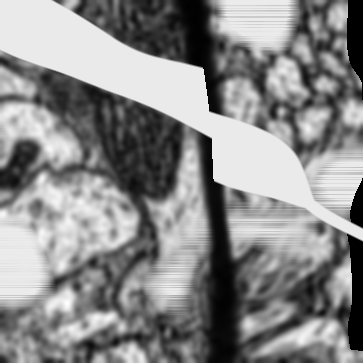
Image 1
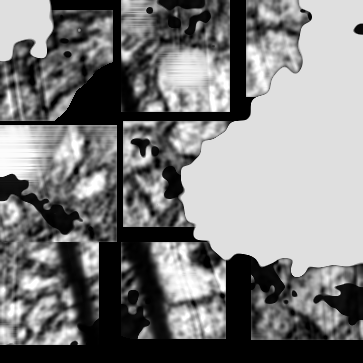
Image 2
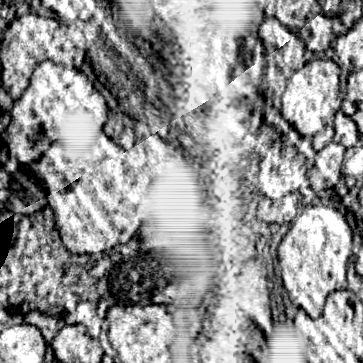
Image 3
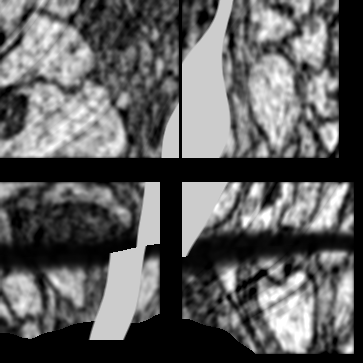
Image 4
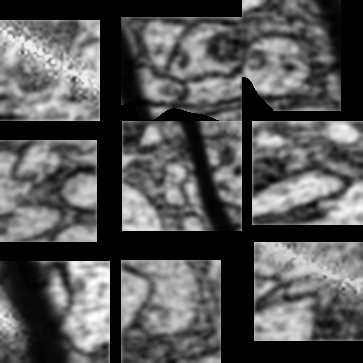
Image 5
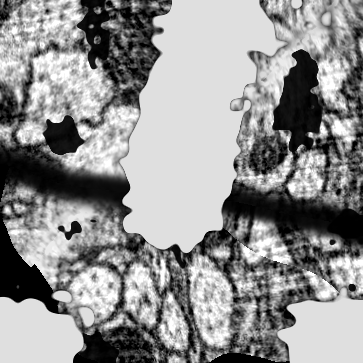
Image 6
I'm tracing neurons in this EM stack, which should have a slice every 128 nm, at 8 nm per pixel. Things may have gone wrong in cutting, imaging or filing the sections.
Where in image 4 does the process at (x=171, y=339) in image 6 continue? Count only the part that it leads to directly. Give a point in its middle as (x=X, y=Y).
(x=23, y=293)

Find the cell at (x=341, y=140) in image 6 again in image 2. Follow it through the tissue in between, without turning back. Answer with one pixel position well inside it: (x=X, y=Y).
(x=12, y=311)

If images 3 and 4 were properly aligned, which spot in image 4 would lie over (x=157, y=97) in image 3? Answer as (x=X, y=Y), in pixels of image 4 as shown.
(x=136, y=43)

